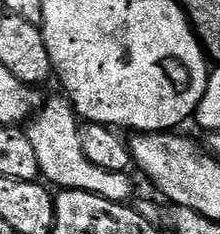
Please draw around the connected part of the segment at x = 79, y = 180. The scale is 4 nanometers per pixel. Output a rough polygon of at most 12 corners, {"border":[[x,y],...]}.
{"border":[[50,98],[26,129],[40,177],[131,202],[131,176],[82,155],[71,101]]}

